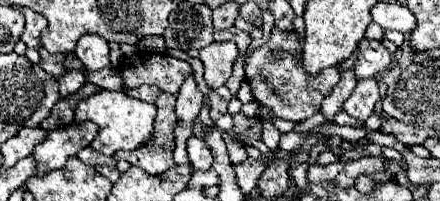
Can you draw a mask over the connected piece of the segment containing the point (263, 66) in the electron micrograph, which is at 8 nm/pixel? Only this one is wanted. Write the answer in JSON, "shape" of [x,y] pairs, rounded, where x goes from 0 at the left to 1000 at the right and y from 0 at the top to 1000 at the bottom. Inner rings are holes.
{"shape":[[[620,144],[616,194],[602,234],[589,234],[570,284],[561,284],[561,323],[557,323],[557,373],[561,373],[561,413],[570,423],[575,483],[607,522],[611,542],[625,552],[625,572],[634,572],[639,592],[680,612],[702,592],[707,572],[725,562],[730,542],[730,502],[757,453],[757,433],[770,413],[775,373],[766,353],[766,333],[739,343],[730,353],[720,383],[702,383],[689,333],[684,303],[670,303],[657,264],[670,254],[675,234],[675,184],[670,164],[648,164],[634,144]],[[639,244],[643,254],[643,294],[625,303],[625,284],[616,274],[616,254]]]}

